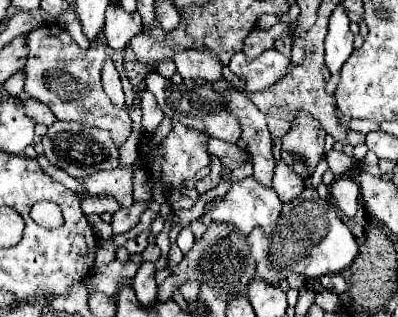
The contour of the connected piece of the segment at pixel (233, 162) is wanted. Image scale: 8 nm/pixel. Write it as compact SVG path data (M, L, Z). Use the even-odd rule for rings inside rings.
M209 139L207 151L221 159L221 165L223 165L221 173L225 173L225 169L233 171L233 169L249 163L249 151L247 149L241 149L237 145L229 145L229 143L219 141L219 139Z

